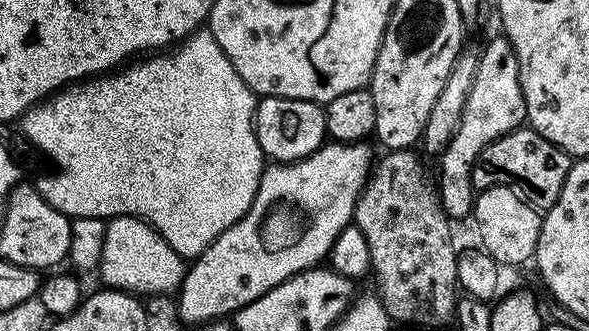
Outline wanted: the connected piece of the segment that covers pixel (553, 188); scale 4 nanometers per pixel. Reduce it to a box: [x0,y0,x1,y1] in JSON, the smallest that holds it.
[481,128,572,212]

